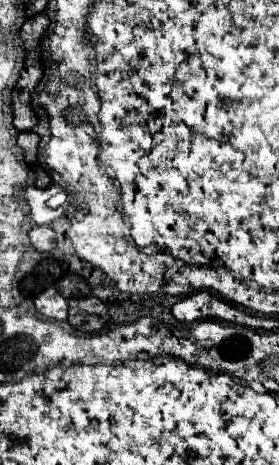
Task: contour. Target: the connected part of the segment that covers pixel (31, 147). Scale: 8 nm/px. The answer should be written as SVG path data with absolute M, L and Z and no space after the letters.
M21 131L17 137L17 145L23 149L25 161L29 165L37 165L37 149L39 149L39 135L33 131Z

